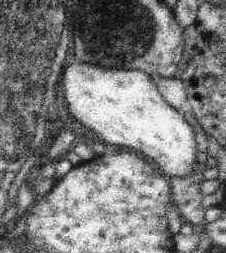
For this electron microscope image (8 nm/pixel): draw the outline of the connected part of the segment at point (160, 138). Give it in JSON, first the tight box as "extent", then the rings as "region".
{"extent":[62,63,195,177],"region":[[[69,63],[64,67],[62,78],[64,101],[69,115],[86,130],[91,131],[102,142],[130,148],[154,164],[165,177],[189,175],[195,163],[194,129],[183,119],[182,111],[172,109],[162,99],[147,72],[130,69],[110,69],[94,66],[94,63]]]}

